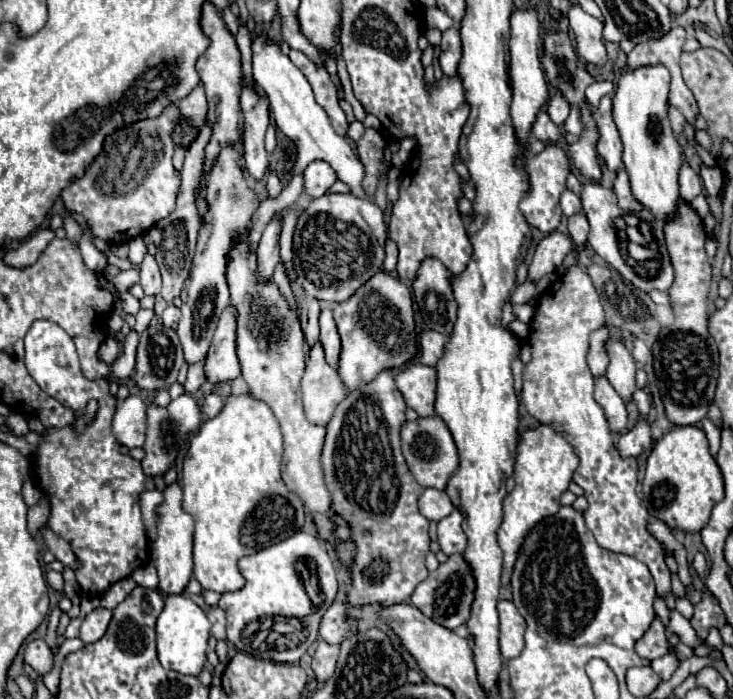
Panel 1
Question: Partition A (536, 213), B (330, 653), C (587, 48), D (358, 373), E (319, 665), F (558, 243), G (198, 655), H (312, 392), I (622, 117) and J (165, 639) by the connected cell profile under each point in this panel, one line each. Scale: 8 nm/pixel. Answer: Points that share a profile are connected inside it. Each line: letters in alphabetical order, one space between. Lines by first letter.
A
B E
C
D
F
G J
H
I

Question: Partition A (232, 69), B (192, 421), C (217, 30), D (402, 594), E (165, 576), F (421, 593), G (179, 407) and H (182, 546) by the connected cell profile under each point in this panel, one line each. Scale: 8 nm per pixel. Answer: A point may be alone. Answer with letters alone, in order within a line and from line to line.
A C
B G
D
E H
F

